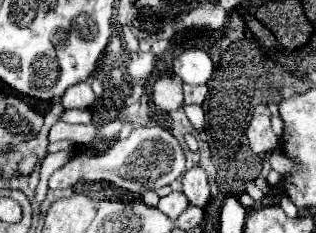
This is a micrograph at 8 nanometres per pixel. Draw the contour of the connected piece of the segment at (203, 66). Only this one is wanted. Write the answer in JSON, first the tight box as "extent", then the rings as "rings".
{"extent":[174,49,214,85],"rings":[[[188,49],[174,59],[174,75],[186,85],[206,85],[214,71],[214,63],[204,49]]]}

